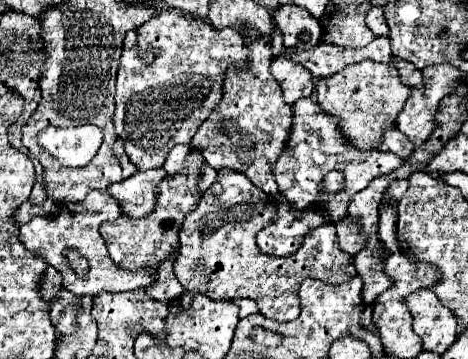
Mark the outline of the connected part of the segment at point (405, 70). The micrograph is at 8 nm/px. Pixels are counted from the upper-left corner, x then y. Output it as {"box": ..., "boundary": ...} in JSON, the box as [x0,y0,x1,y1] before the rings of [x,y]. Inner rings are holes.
{"box":[394,59,424,89],"boundary":[[[394,59],[394,67],[400,71],[400,81],[402,81],[404,85],[422,89],[422,85],[424,85],[424,81],[422,81],[422,71],[418,71],[412,63],[402,61],[402,59],[400,59],[400,63],[398,63],[398,59]]]}

